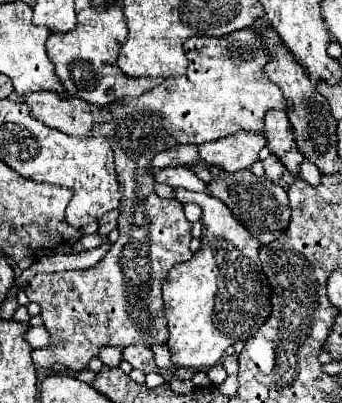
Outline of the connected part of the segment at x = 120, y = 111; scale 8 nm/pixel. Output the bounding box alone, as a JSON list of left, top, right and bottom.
[23,29,285,371]

